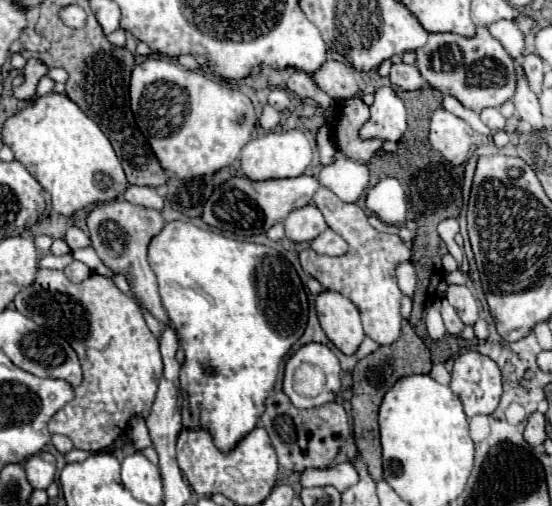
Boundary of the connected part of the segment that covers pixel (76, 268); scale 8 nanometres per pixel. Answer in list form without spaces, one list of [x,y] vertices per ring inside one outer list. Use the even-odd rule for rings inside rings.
[[[74,260],[72,264],[68,264],[68,266],[64,268],[64,274],[68,276],[68,280],[70,280],[70,282],[78,284],[78,282],[82,282],[82,280],[86,280],[86,278],[90,276],[90,268],[88,268],[86,264],[82,264],[82,262]]]

